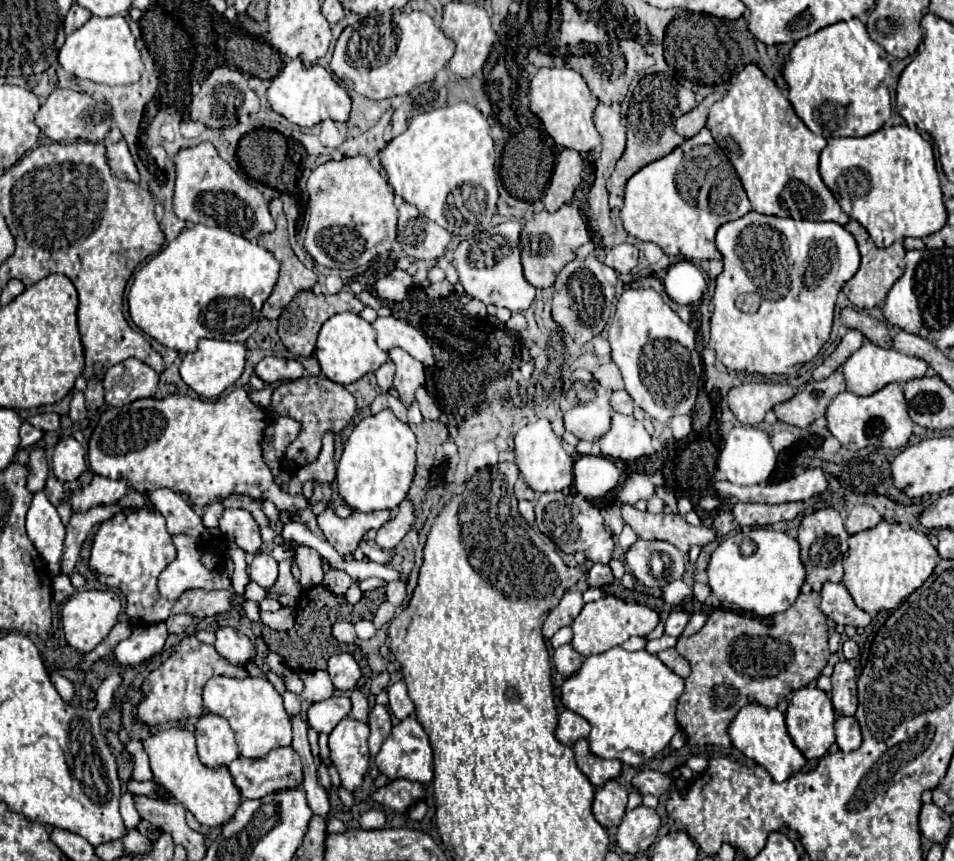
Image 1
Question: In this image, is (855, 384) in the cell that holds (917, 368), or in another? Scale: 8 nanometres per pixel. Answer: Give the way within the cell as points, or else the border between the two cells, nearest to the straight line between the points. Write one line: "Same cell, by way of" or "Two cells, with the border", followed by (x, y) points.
Same cell, by way of (884, 374)

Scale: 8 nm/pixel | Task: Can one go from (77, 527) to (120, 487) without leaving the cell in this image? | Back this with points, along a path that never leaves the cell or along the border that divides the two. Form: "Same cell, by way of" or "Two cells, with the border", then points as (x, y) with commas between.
Two cells, with the border (73, 513), (85, 512), (88, 511), (90, 508), (96, 506), (107, 506), (116, 503)

